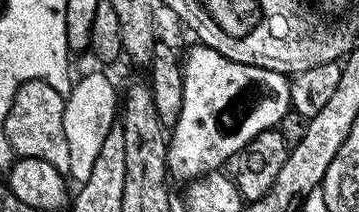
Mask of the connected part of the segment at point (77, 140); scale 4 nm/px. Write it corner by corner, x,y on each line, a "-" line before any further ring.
90,71
82,80
71,86
69,95
65,96
64,137
68,137
68,172
75,184
81,185
88,181
92,174
92,165
100,153
100,145
104,145
104,137
116,125
116,116
120,111
120,95
114,92
114,83
106,75
98,71

